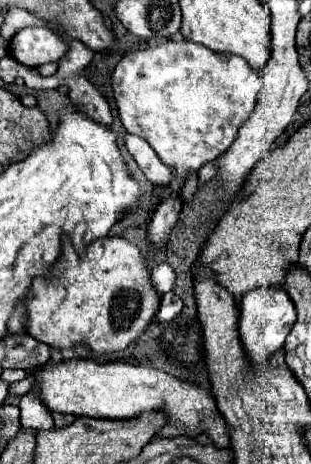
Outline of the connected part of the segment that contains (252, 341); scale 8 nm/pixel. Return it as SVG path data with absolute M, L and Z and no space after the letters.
M258 287L258 289L248 291L240 305L240 323L238 323L240 331L238 333L244 345L244 353L250 361L250 367L264 365L270 355L280 351L292 325L294 325L294 303L290 301L288 293L284 293L284 289L278 289L278 287L260 289Z

